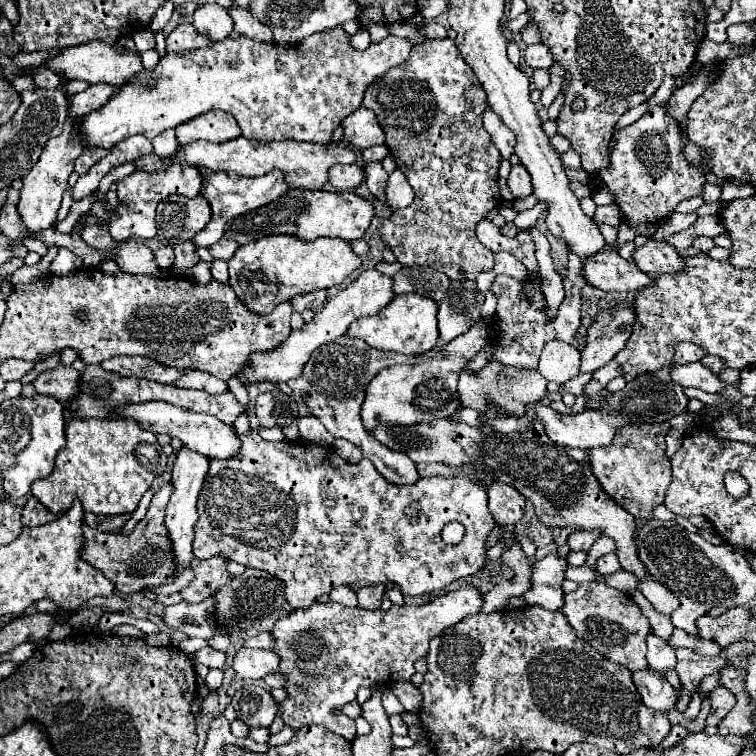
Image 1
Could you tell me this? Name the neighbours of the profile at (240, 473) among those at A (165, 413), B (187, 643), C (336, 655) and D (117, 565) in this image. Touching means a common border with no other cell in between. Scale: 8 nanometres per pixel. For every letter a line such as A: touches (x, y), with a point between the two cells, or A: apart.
A: touches (215, 458)
B: apart
C: touches (306, 607)
D: touches (168, 529)

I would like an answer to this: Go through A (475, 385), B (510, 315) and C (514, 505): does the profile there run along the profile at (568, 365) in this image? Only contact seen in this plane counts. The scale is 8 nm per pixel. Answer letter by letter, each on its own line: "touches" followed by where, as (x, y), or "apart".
A: touches (541, 374)
B: touches (542, 350)
C: apart

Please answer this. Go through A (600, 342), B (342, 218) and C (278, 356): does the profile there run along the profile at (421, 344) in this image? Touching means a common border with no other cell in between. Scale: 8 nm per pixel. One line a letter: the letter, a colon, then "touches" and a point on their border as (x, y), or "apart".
A: apart
B: apart
C: touches (371, 315)

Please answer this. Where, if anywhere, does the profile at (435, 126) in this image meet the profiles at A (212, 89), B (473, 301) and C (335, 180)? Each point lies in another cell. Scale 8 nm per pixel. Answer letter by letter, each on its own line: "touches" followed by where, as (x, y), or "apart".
A: touches (387, 71)
B: touches (464, 280)
C: apart

